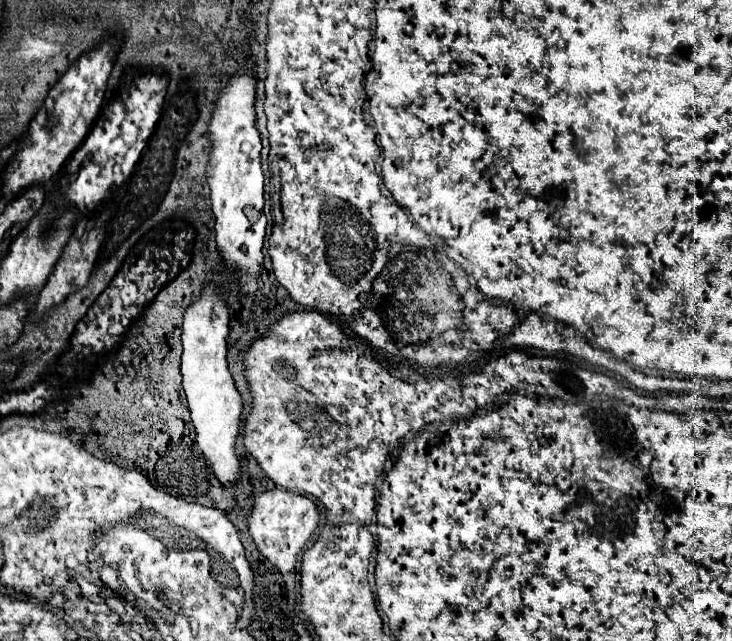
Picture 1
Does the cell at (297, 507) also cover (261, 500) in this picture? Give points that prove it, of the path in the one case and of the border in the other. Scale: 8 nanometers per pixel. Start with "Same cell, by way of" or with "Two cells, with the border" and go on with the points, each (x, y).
Same cell, by way of (296, 507)

